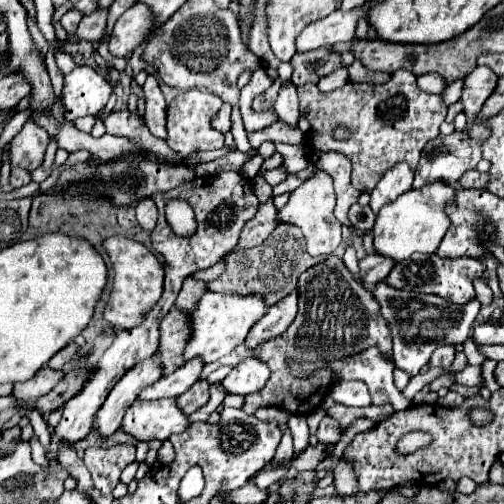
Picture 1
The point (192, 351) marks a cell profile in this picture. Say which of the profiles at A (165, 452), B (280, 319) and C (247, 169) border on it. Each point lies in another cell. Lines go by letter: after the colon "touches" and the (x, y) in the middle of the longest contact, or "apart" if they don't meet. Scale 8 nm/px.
A: apart
B: touches (255, 323)
C: apart

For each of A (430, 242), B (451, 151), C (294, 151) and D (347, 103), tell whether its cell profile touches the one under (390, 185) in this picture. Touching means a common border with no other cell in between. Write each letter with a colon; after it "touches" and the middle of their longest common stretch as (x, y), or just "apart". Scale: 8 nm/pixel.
A: touches (392, 200)
B: touches (413, 179)
C: apart
D: touches (390, 168)

